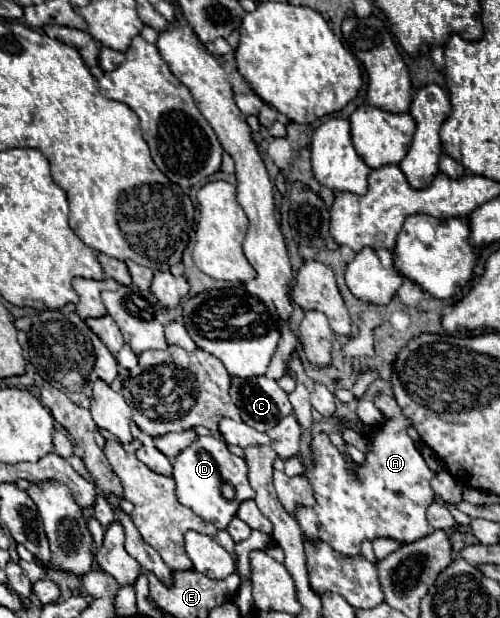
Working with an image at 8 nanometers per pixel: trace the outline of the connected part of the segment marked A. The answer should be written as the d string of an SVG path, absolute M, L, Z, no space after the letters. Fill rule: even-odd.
M377 395L373 403L383 411L383 415L389 417L389 421L369 437L367 463L355 463L353 469L325 433L317 435L313 439L315 461L305 471L305 477L313 485L317 505L313 509L297 509L297 521L307 539L327 541L331 547L335 547L335 551L349 557L361 553L363 539L373 541L375 537L393 537L405 543L413 543L431 531L425 519L425 511L435 497L431 491L433 473L407 435L411 421L403 415L393 397Z

